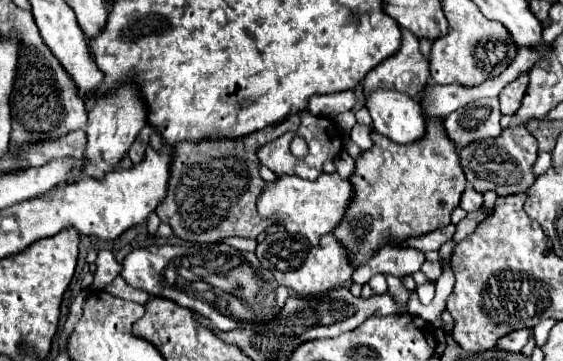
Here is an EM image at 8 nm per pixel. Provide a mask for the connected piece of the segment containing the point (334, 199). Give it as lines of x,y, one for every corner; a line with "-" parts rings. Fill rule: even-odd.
338,172
322,174
318,180
304,180
298,176
280,176
274,184
266,184
258,198
258,212
264,218
276,216
276,222
284,222
286,230
292,234
306,236
314,246
320,238
332,232
344,218
348,204
352,202
354,188
348,180
340,178

